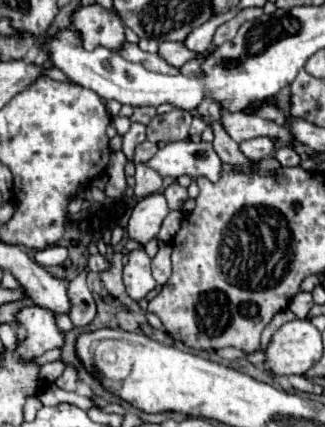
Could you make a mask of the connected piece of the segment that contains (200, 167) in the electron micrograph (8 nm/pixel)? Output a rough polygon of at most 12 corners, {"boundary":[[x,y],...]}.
{"boundary":[[168,142],[146,162],[160,176],[222,172],[212,144]]}

